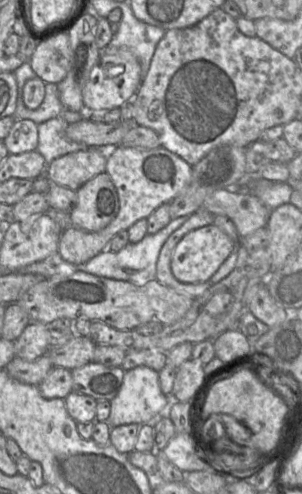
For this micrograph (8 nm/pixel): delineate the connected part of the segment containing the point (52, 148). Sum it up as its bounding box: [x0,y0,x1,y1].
[37,117,89,166]

